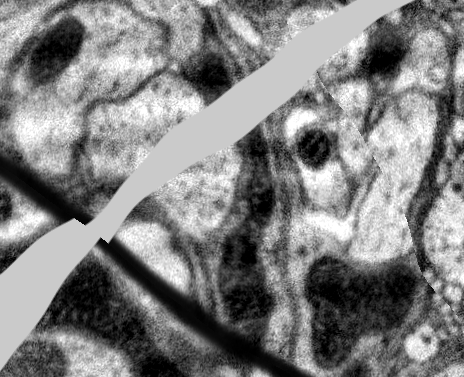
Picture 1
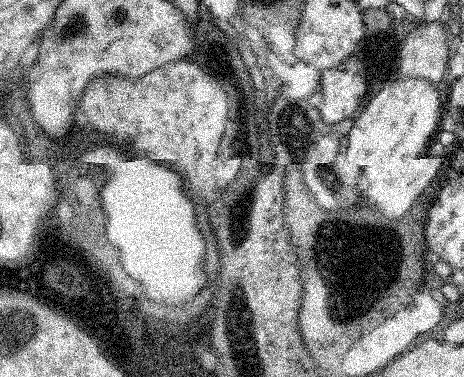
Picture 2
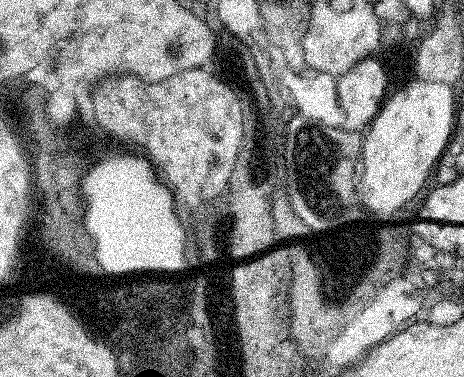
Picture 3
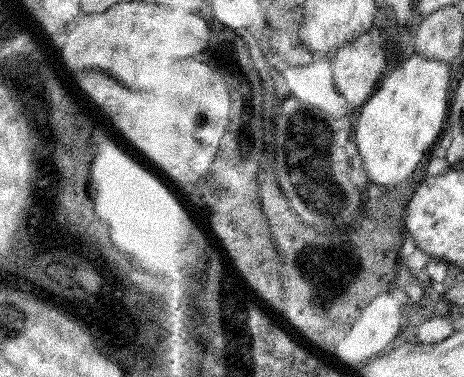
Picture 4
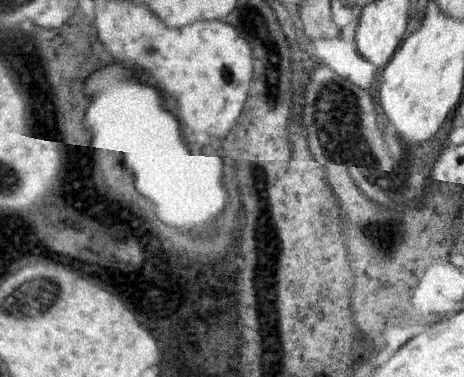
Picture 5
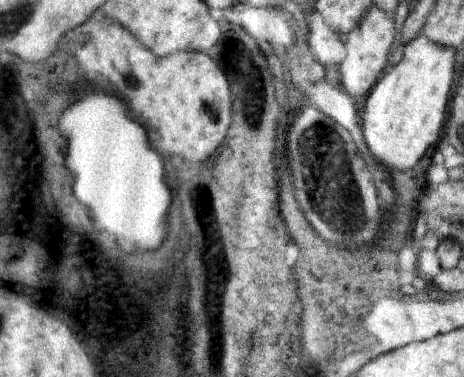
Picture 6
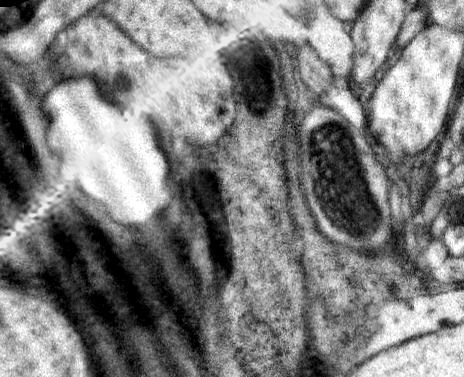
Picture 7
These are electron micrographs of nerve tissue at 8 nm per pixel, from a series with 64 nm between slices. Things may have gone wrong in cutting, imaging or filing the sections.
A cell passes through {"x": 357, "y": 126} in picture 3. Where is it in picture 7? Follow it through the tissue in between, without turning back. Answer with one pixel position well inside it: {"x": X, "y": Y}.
{"x": 373, "y": 34}

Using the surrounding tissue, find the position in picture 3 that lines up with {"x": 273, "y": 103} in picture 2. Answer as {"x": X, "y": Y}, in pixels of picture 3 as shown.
{"x": 288, "y": 122}

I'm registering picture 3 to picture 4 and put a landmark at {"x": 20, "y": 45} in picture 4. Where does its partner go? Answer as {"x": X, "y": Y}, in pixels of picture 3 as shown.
{"x": 1, "y": 66}

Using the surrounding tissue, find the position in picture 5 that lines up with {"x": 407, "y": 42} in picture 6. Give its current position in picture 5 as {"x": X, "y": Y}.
{"x": 424, "y": 7}

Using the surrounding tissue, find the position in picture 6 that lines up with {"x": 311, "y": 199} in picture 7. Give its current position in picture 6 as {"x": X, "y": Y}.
{"x": 304, "y": 206}

